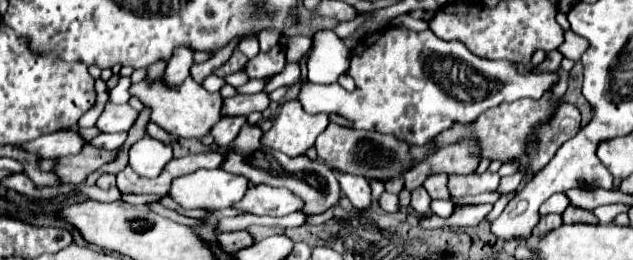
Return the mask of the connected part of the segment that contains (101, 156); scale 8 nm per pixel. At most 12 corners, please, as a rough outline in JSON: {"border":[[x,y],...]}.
{"border":[[86,143],[82,153],[58,157],[54,173],[62,183],[82,183],[110,163],[116,151]]}

